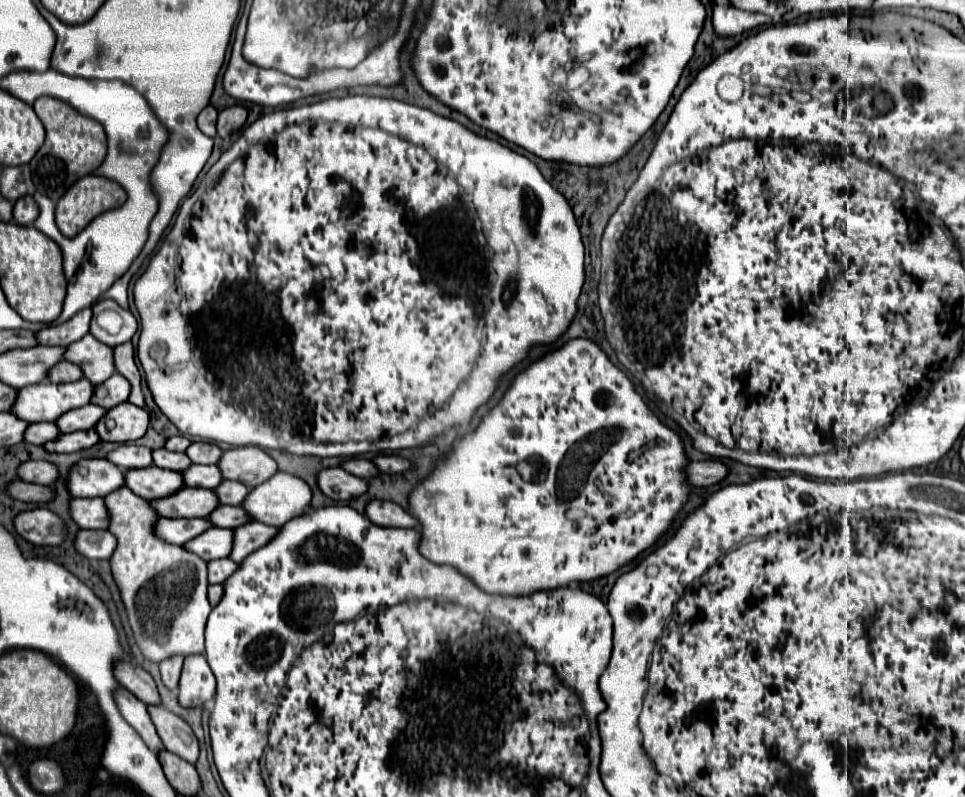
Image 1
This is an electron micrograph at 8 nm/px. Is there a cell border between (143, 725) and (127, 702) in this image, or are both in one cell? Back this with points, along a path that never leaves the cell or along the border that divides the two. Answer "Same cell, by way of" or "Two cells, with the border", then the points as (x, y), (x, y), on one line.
Same cell, by way of (137, 713)

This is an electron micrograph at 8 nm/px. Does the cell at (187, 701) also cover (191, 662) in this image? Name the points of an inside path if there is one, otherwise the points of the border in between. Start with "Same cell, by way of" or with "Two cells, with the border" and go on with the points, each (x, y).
Same cell, by way of (196, 682)

